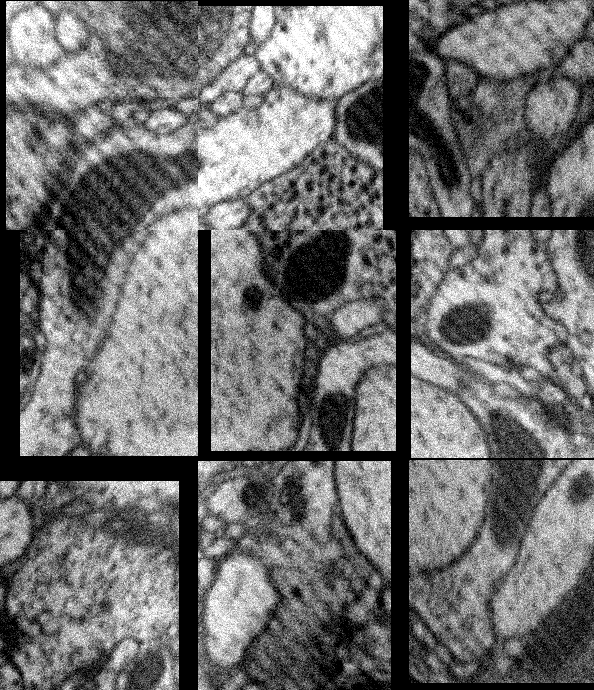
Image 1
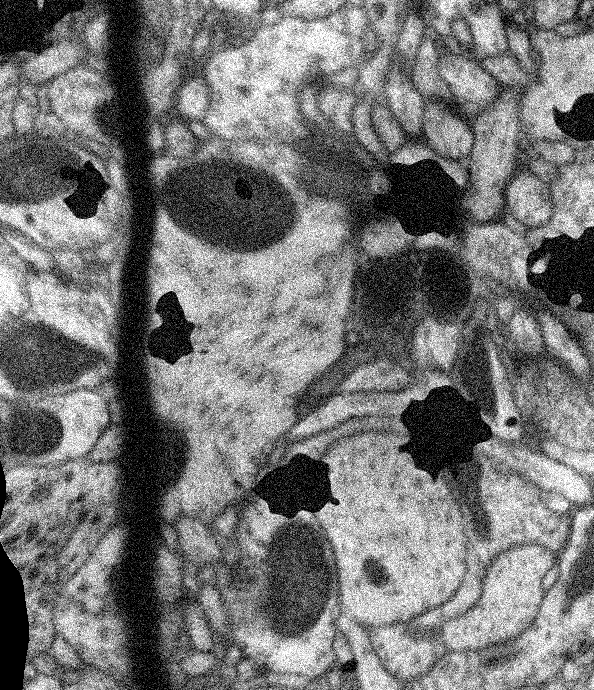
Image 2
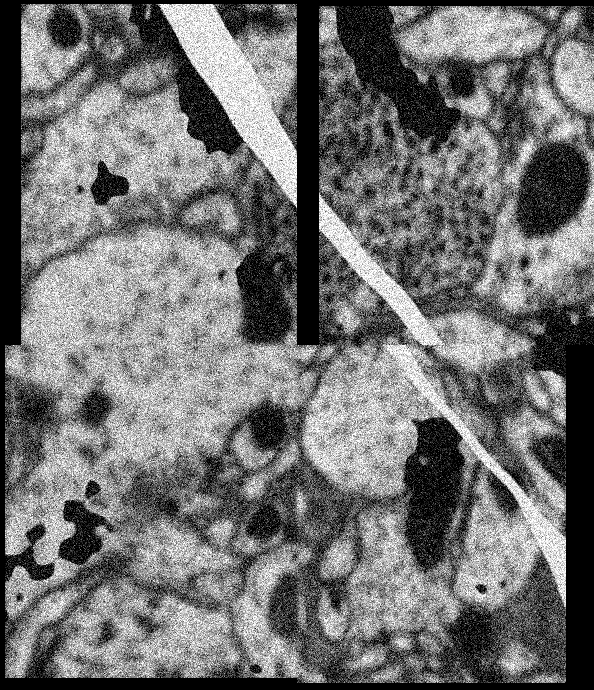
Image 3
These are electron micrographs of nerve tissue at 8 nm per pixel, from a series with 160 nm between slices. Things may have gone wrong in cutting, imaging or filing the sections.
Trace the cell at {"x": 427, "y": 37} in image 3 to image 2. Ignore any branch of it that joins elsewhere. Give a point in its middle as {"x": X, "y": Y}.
{"x": 584, "y": 80}

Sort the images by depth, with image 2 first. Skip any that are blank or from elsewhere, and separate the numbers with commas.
2, 1, 3

